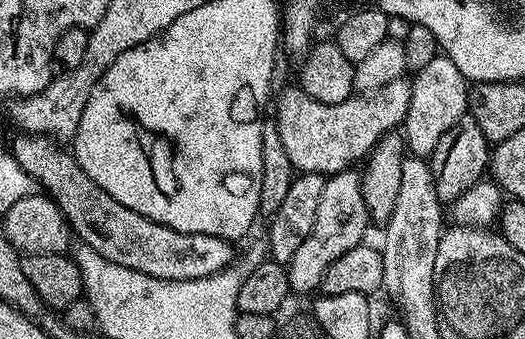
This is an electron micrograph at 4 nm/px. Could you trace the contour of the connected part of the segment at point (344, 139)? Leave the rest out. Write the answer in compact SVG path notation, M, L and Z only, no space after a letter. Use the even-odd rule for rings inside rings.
M408 77L400 78L399 80L391 80L391 84L387 84L383 88L379 88L378 90L374 90L372 92L357 92L354 93L353 97L348 98L347 100L343 100L339 104L325 104L320 102L319 100L315 100L311 96L307 96L305 91L300 88L294 88L294 90L285 90L281 95L278 93L275 98L275 106L277 102L277 115L275 115L275 121L277 123L277 127L279 128L279 140L283 140L283 149L287 151L287 156L291 160L291 164L293 165L294 171L300 172L302 174L338 174L341 170L346 170L349 167L352 167L353 162L357 162L366 157L369 154L370 150L373 149L373 146L376 145L378 141L385 134L394 133L404 123L405 117L407 116L407 108L411 108L411 88L413 87L412 81Z

